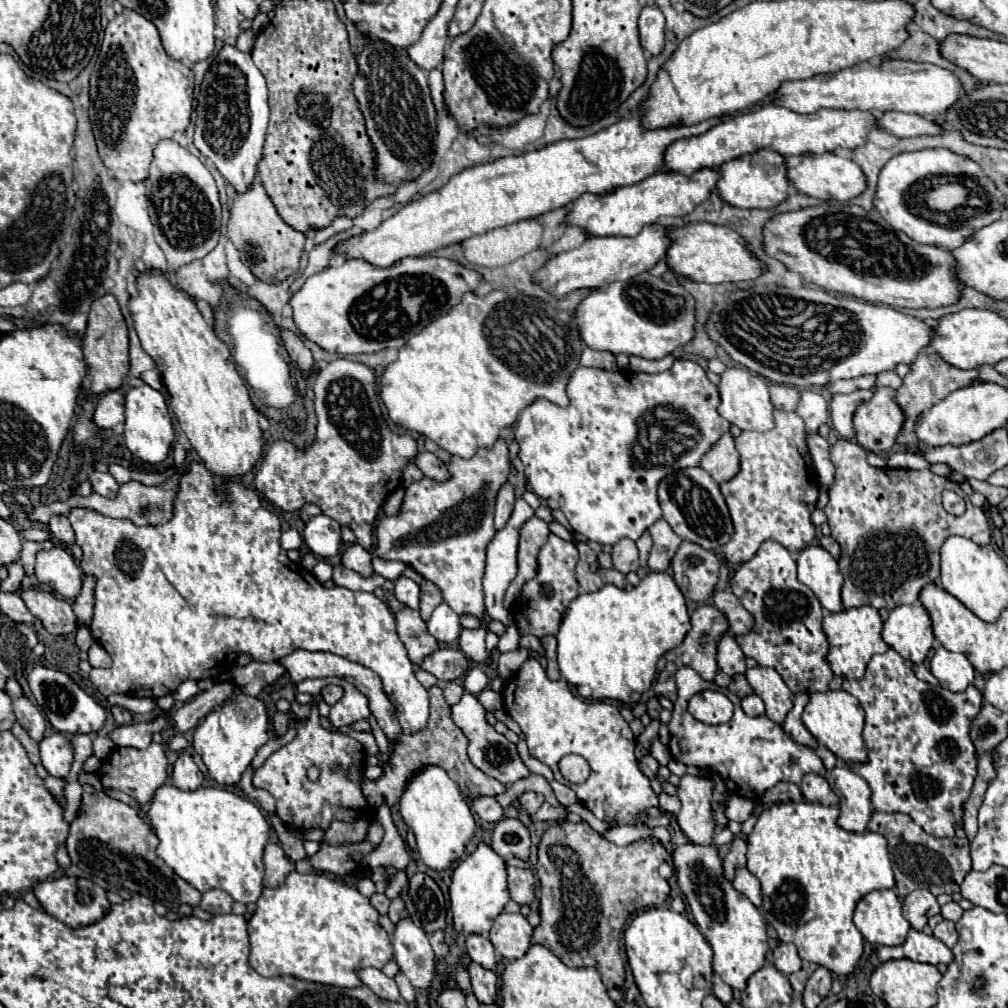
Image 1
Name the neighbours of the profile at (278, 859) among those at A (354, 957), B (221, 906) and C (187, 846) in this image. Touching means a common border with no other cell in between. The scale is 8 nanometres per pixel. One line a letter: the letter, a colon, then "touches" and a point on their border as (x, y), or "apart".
A: touches (282, 883)
B: apart
C: touches (263, 863)

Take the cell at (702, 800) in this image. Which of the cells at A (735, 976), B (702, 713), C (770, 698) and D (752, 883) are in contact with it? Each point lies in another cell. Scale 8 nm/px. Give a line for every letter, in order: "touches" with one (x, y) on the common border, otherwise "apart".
A: touches (699, 843)
B: apart
C: apart
D: apart

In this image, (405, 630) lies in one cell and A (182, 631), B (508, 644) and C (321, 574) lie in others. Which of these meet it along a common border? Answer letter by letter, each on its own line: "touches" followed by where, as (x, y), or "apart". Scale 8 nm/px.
A: touches (401, 640)
B: apart
C: apart

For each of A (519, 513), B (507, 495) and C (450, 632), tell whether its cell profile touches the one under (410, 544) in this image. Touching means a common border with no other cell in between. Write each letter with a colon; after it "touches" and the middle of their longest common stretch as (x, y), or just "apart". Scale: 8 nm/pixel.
A: touches (483, 572)
B: touches (493, 515)
C: touches (451, 608)

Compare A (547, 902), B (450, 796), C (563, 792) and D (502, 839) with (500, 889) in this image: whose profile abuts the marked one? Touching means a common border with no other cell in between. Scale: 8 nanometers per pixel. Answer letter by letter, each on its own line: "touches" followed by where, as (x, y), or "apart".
A: apart
B: touches (457, 861)
C: apart
D: touches (495, 852)

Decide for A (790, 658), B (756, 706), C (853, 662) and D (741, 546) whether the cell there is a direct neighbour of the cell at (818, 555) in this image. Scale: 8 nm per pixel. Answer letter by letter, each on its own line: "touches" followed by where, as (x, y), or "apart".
A: touches (806, 585)
B: apart
C: touches (833, 612)
D: touches (802, 549)

